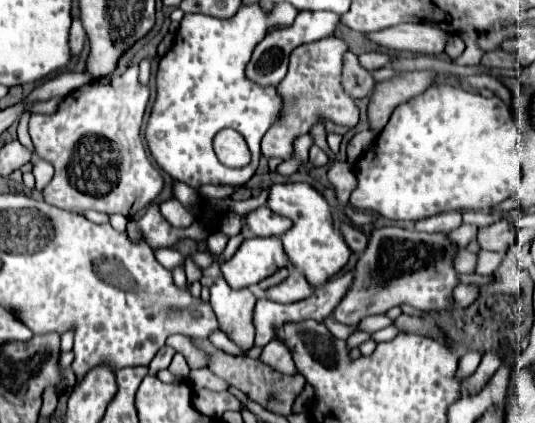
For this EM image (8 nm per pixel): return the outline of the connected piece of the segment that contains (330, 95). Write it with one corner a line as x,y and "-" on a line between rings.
335,36
297,46
291,52
289,72
277,88
277,94
283,100
283,110
275,124
265,132
261,142
261,152
265,158
279,156
287,160
293,152
293,140
301,134
307,134
313,124
321,122
321,118
331,118
335,124
345,124
349,128
357,122
357,104
347,98
347,94
343,94
343,88
339,86
343,52
347,52
347,44

